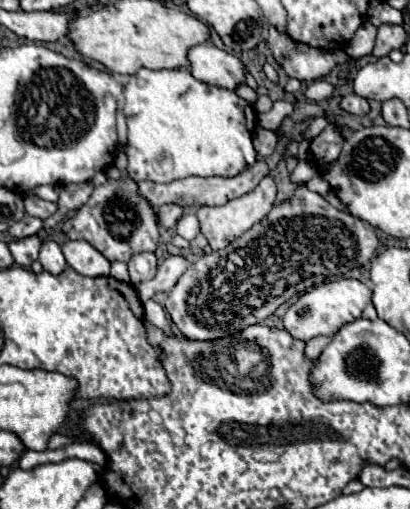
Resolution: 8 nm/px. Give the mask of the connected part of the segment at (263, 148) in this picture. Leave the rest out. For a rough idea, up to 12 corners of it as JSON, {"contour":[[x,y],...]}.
{"contour":[[257,127],[253,133],[255,151],[263,157],[277,147],[275,131]]}

